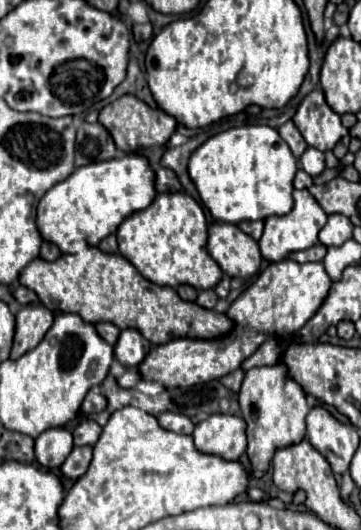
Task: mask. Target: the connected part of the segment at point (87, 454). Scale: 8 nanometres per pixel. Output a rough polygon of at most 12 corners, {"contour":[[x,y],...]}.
{"contour":[[77,446],[63,462],[61,474],[77,480],[93,460],[93,446]]}

